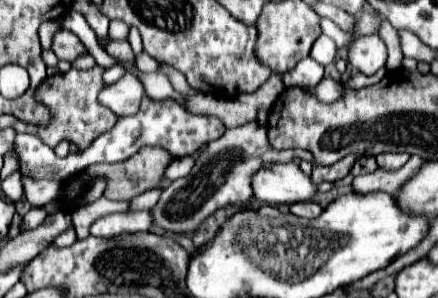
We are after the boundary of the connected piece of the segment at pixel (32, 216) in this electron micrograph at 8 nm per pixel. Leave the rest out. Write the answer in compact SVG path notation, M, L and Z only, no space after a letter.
M31 208L25 216L23 216L23 220L21 220L21 232L29 232L29 230L33 230L33 228L37 228L43 220L45 220L45 210L43 208Z

